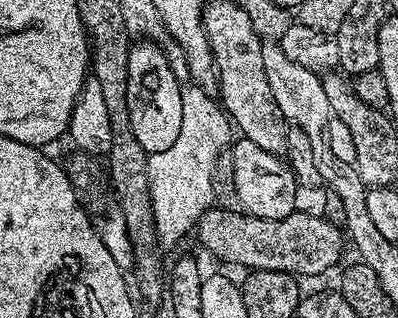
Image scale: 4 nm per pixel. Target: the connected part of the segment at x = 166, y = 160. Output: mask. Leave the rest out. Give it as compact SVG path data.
M197 85L183 88L179 136L168 149L151 152L146 163L155 238L161 244L176 244L197 226L199 217L215 204L211 171L222 152L231 146L234 139L232 133L234 129L229 116L209 92Z

